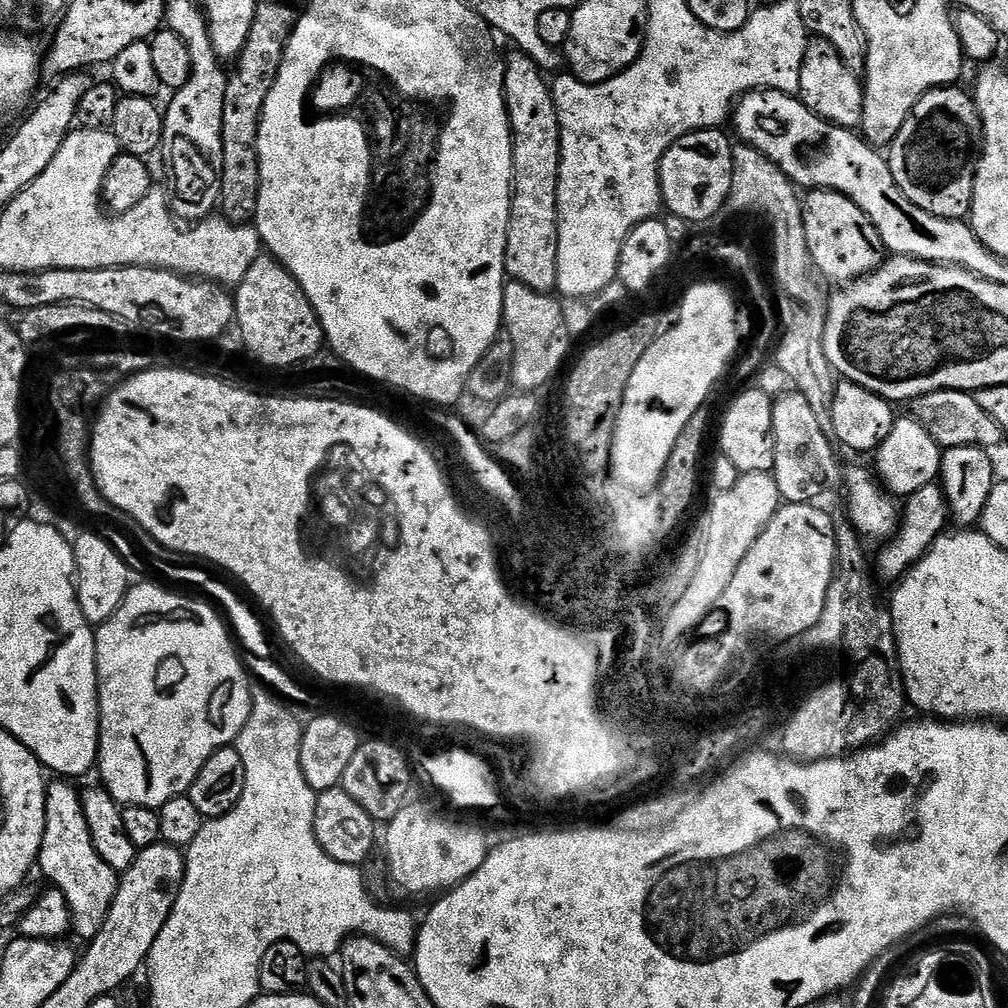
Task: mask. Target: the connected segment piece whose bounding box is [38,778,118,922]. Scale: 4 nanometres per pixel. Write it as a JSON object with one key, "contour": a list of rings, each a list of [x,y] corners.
{"contour":[[[56,778],[49,783],[46,794],[46,834],[42,838],[42,850],[38,861],[39,871],[44,871],[47,883],[51,887],[62,890],[70,902],[76,902],[79,896],[85,896],[88,901],[84,904],[84,912],[93,922],[99,922],[106,918],[110,906],[114,902],[116,885],[118,883],[118,873],[106,862],[102,862],[102,857],[98,855],[98,850],[94,850],[94,842],[90,838],[90,826],[86,826],[86,814],[82,810],[81,789],[75,788],[75,783],[64,778]]]}

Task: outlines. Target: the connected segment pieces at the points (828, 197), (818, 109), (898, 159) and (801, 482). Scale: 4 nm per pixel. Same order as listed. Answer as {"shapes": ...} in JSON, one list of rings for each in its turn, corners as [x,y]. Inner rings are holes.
{"shapes":[[[[829,188],[809,191],[803,197],[806,246],[815,271],[821,272],[828,280],[837,280],[843,286],[860,276],[870,276],[886,259],[884,243],[880,241],[874,222],[860,207],[840,192],[831,192]]],[[[812,36],[806,46],[798,98],[815,116],[822,117],[829,124],[837,124],[839,128],[859,129],[864,117],[864,85],[861,77],[855,76],[850,66],[842,62],[838,50],[834,50],[834,46],[830,46],[830,42],[821,36]]],[[[960,86],[932,88],[917,102],[886,152],[894,182],[926,214],[964,220],[972,211],[978,149],[982,144],[975,99]]],[[[787,390],[772,401],[774,410],[774,466],[772,472],[778,482],[781,501],[807,504],[815,501],[832,480],[840,476],[840,460],[834,444],[827,440],[818,426],[806,398],[797,390]]]]}

